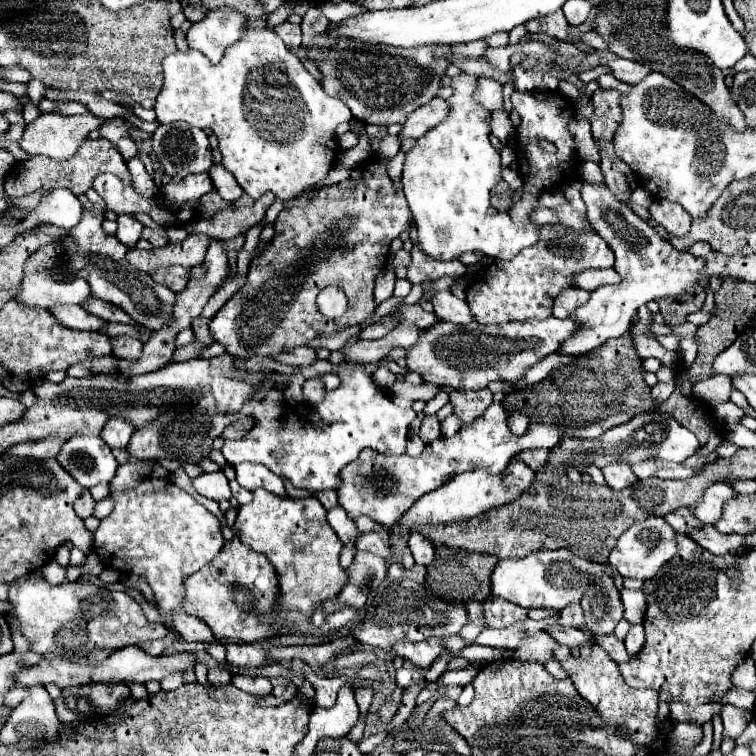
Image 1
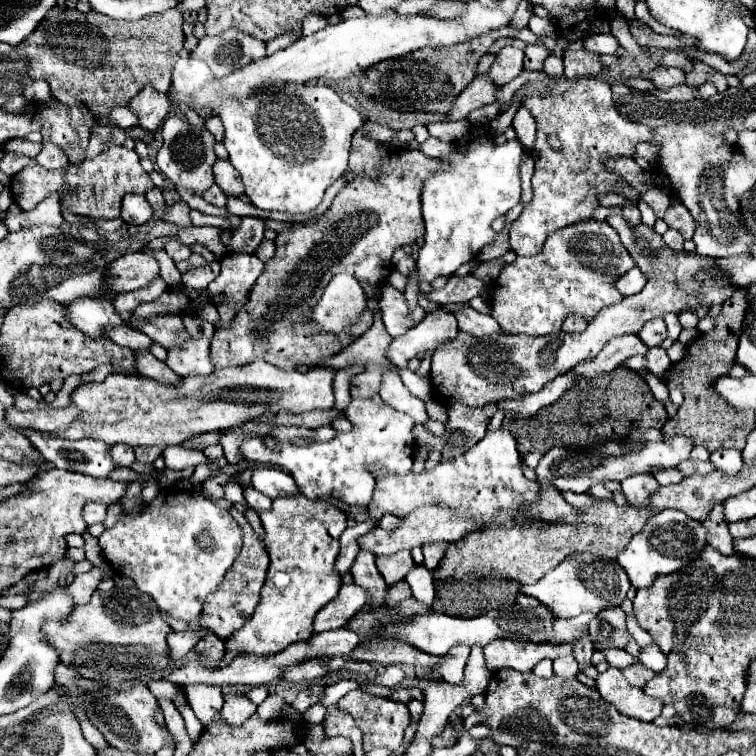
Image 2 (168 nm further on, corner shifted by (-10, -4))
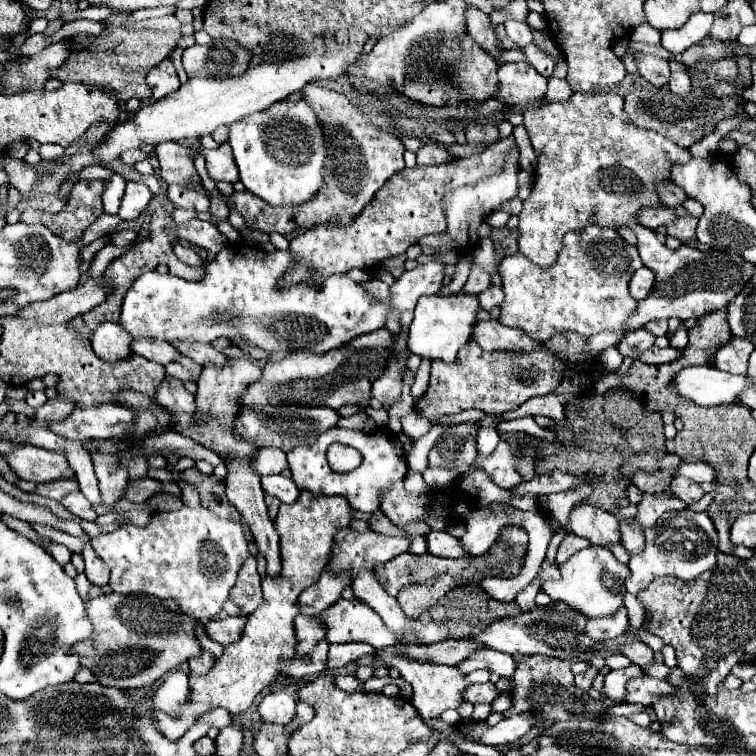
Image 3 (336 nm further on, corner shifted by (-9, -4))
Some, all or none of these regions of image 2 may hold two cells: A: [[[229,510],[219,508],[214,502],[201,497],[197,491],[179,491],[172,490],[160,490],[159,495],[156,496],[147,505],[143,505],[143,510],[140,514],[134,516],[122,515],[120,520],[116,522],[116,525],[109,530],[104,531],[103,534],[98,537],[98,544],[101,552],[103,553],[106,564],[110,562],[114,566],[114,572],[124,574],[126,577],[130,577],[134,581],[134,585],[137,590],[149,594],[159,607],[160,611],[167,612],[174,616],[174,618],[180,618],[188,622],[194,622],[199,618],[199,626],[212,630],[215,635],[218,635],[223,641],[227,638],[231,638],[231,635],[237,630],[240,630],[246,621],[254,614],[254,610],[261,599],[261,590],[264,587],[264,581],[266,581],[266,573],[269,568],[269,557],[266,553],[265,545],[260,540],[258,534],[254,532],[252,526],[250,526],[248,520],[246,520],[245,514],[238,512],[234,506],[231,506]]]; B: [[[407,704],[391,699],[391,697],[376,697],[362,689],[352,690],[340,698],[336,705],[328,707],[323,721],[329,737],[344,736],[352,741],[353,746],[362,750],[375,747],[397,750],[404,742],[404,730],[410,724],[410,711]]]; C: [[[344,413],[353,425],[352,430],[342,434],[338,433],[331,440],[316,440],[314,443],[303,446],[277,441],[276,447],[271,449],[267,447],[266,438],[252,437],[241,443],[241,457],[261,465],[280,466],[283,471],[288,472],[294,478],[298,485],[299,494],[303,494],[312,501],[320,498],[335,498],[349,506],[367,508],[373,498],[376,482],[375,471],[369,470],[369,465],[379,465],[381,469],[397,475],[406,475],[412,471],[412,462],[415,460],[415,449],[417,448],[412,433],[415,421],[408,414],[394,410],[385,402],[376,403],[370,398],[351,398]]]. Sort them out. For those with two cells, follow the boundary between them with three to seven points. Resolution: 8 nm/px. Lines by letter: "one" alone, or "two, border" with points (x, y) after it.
A: two, border (229, 510), (240, 525), (242, 544), (223, 579), (206, 598), (199, 618)
B: two, border (336, 705), (351, 717), (361, 731), (361, 745)
C: one

